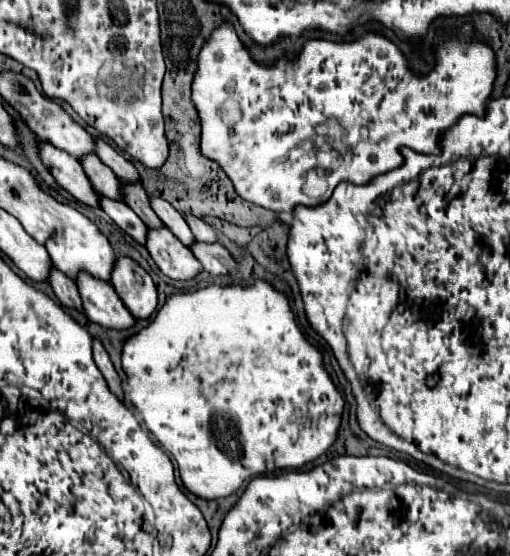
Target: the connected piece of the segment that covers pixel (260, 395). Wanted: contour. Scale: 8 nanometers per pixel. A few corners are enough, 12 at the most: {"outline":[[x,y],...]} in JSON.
{"outline":[[265,279],[125,339],[142,428],[225,499],[339,439],[345,399]]}

